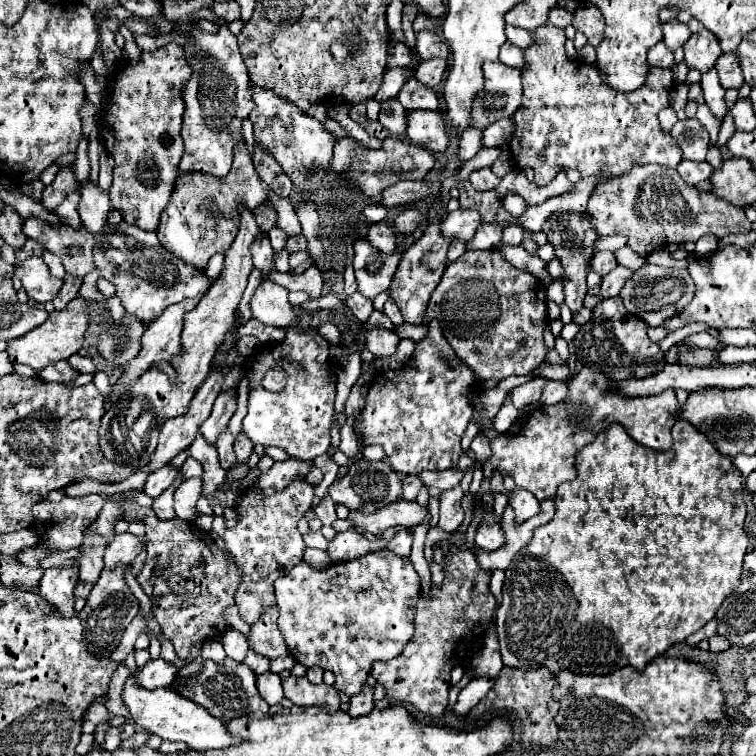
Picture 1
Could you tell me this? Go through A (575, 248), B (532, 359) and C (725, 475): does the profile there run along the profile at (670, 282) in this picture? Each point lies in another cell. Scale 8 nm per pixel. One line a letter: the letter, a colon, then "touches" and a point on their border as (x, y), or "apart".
A: apart
B: apart
C: apart

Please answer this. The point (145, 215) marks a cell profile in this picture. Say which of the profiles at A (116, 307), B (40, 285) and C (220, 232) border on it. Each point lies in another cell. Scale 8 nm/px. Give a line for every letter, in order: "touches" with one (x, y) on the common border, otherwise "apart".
A: apart
B: apart
C: touches (173, 188)

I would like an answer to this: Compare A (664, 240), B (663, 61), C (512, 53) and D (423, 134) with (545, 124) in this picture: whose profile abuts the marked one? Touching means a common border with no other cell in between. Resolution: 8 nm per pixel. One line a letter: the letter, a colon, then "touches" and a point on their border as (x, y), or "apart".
A: touches (641, 165)
B: touches (660, 67)
C: touches (523, 60)
D: apart

